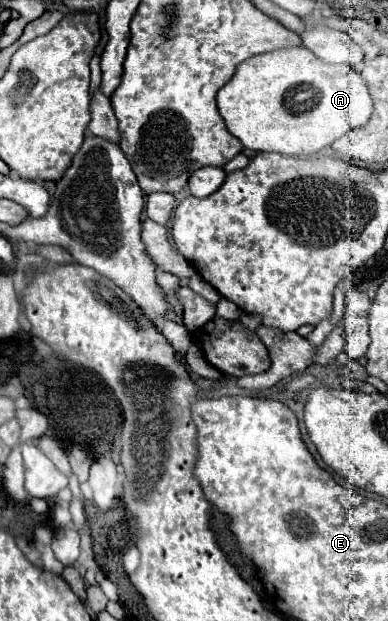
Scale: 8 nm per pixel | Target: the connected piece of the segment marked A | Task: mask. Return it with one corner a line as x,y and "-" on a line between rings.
304,46
264,52
244,60
230,82
216,94
218,112
228,132
236,136
252,152
276,152
284,156
310,156
330,146
342,134
366,124
372,114
372,100
362,76
348,64
326,64

